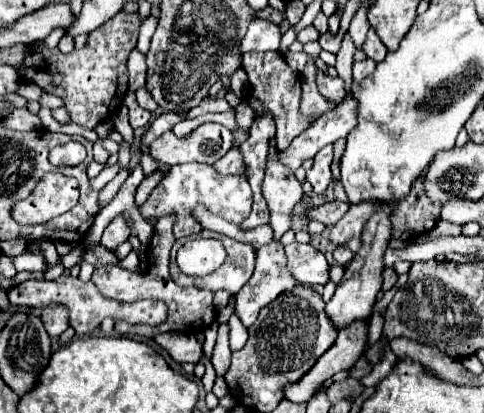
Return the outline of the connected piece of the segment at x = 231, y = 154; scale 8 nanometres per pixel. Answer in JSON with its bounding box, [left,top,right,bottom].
[212,148,242,174]

